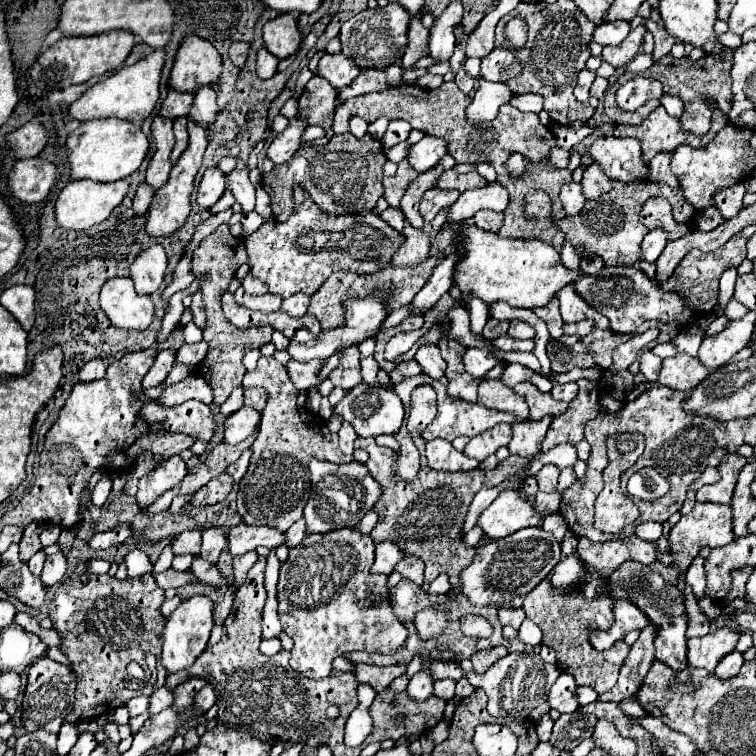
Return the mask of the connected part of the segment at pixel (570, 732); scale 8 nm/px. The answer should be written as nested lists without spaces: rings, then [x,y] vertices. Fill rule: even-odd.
[[[575,711],[571,715],[561,715],[553,725],[549,743],[557,749],[571,751],[583,739],[591,737],[591,731],[593,731],[595,723],[597,723],[597,719],[593,715],[581,715],[579,711]]]

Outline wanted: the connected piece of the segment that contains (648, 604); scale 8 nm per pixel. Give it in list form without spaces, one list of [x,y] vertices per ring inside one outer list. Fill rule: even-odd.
[[[651,573],[647,575],[647,587],[645,591],[635,591],[631,595],[631,601],[637,607],[643,607],[643,611],[647,611],[647,617],[659,625],[659,635],[655,639],[655,657],[657,661],[669,665],[675,671],[681,671],[687,667],[687,639],[685,639],[685,631],[687,631],[687,613],[685,613],[685,605],[681,601],[681,593],[677,587],[667,587],[667,583],[663,583],[659,579],[659,575]]]

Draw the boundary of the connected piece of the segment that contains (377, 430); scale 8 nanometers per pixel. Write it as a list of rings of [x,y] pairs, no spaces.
[[[361,383],[355,389],[351,389],[333,407],[333,413],[343,417],[343,421],[349,421],[359,437],[377,437],[381,433],[391,435],[391,433],[399,431],[405,411],[403,411],[401,399],[391,389],[385,389],[385,387],[379,387],[379,385],[365,385],[365,383]]]

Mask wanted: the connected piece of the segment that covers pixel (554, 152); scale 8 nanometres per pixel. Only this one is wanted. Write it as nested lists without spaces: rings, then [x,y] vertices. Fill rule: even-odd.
[[[555,145],[555,147],[549,151],[547,163],[551,163],[553,167],[565,169],[565,167],[567,167],[567,161],[569,161],[569,151],[565,151],[563,147],[557,147],[557,145]]]

